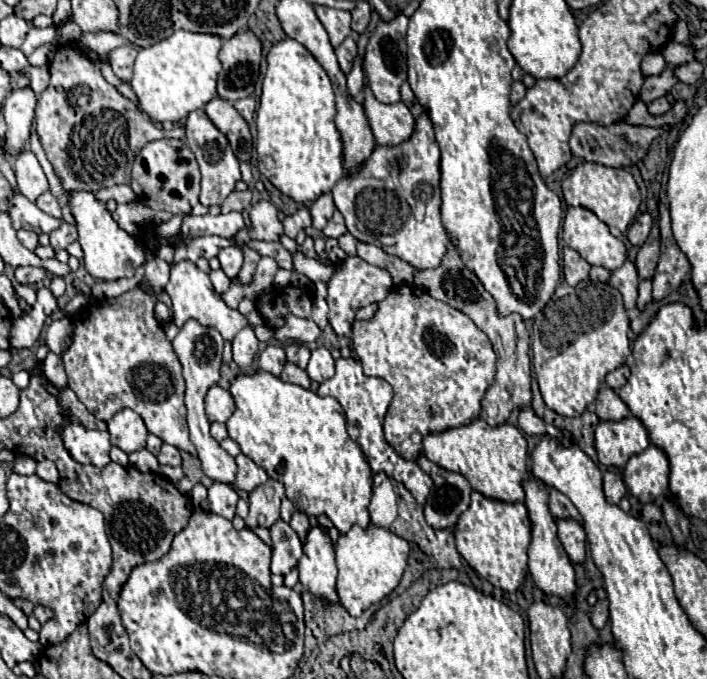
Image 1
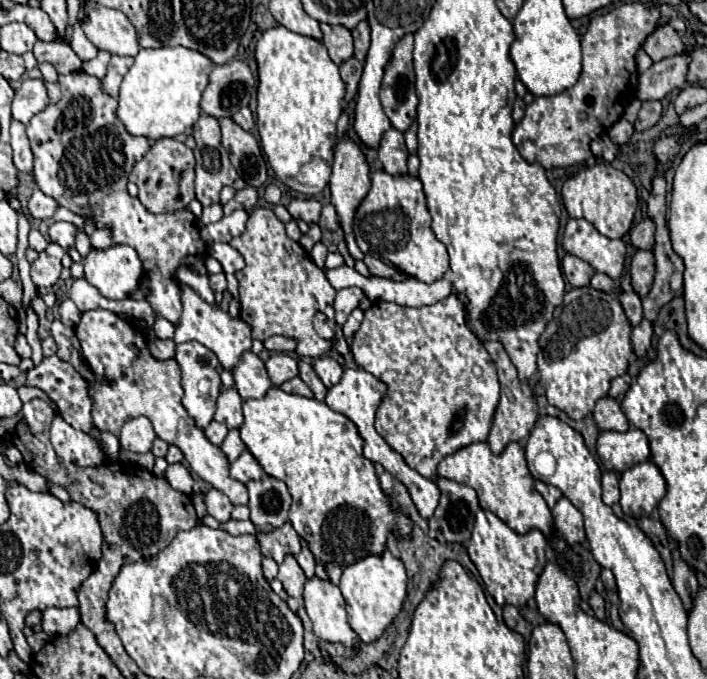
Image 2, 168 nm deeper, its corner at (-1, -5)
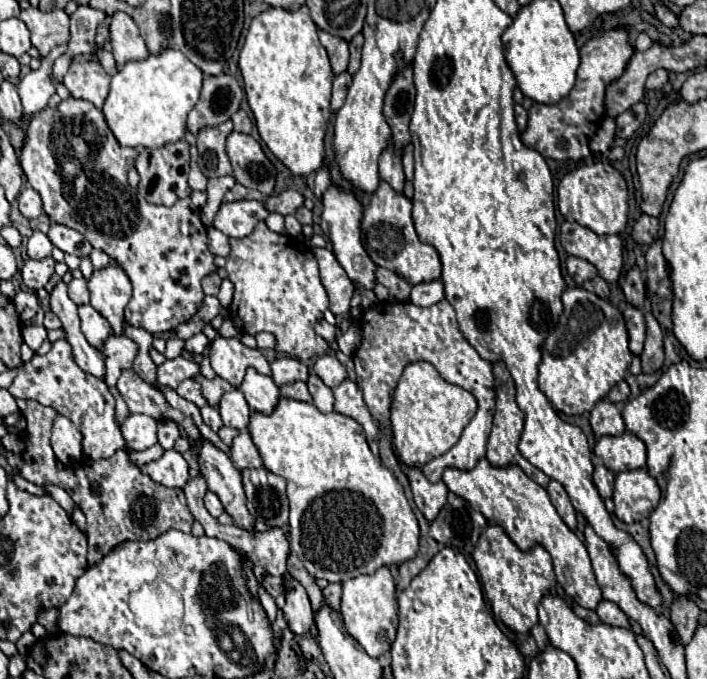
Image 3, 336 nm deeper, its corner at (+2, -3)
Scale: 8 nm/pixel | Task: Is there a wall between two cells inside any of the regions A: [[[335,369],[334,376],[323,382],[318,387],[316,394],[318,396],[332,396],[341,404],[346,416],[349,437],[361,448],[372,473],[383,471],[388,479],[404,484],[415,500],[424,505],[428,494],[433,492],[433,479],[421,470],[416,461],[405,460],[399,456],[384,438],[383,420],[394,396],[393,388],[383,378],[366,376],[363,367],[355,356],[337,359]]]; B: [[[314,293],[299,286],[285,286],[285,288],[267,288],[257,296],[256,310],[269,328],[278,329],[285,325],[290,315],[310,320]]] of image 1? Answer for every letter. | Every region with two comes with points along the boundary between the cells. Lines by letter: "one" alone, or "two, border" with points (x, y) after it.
A: one
B: one

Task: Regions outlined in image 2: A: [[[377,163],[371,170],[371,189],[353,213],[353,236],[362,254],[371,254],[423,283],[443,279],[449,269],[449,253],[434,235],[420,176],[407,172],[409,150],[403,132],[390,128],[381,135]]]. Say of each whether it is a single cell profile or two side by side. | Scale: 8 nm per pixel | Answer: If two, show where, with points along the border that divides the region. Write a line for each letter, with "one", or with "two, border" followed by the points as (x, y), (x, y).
A: two, border (378, 166), (392, 174), (407, 172)

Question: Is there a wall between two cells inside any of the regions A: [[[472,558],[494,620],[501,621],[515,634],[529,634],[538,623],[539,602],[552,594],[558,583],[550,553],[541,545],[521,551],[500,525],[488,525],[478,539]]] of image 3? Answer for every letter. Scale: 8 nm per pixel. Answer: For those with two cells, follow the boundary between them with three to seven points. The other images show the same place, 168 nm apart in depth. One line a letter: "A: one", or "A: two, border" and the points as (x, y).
A: one

